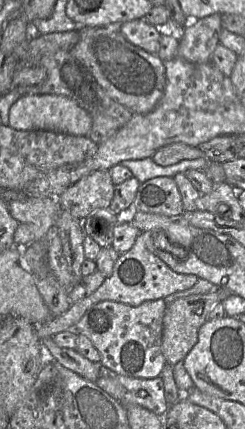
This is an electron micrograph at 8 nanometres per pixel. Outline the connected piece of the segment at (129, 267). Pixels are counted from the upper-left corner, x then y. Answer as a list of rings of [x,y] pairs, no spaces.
[[[151,231],[141,233],[133,247],[121,254],[114,264],[112,274],[89,297],[72,304],[64,314],[53,317],[48,322],[36,325],[39,338],[54,337],[60,332],[73,330],[84,314],[95,304],[102,301],[116,301],[130,306],[139,306],[146,301],[164,299],[175,292],[193,287],[199,280],[194,274],[180,274],[174,272],[159,256],[151,252],[146,243]]]

